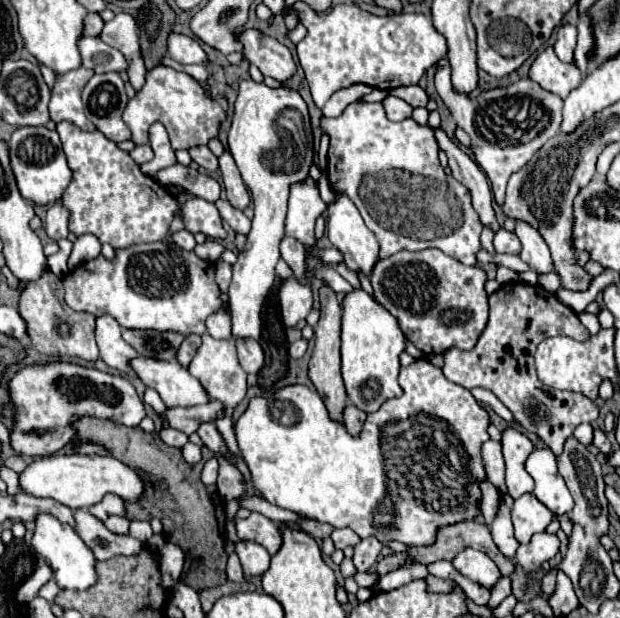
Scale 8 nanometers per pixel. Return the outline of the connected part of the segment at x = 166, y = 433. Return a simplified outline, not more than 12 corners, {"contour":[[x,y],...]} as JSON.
{"contour":[[162,428],[164,444],[182,448],[188,436],[174,428]]}

